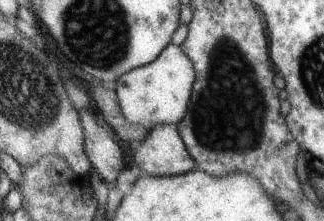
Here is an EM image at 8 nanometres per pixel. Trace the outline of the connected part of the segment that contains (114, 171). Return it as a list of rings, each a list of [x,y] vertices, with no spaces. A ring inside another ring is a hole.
[[[81,109],[78,113],[84,130],[84,149],[93,168],[106,184],[117,180],[119,170],[123,168],[123,148],[119,146],[119,139],[103,121],[97,122],[91,110]]]

